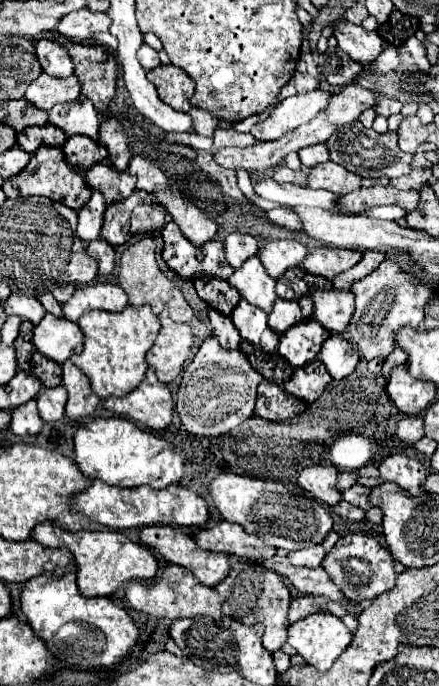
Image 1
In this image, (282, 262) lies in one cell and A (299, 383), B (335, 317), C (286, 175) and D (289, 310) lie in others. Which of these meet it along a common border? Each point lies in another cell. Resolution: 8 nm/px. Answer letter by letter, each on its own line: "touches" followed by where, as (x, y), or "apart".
A: apart
B: apart
C: apart
D: apart

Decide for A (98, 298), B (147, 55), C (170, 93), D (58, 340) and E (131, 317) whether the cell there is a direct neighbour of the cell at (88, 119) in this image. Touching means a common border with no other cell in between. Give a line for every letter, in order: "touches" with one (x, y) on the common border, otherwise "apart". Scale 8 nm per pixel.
A: apart
B: apart
C: apart
D: apart
E: apart

